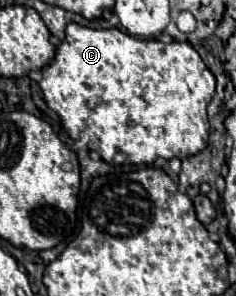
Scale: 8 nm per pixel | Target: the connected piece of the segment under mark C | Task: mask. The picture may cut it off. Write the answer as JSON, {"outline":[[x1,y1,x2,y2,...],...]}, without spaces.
{"outline":[[69,23,67,35,51,65,43,69,39,85,47,107,61,117,69,137,73,141,85,138,88,148,97,151,109,165,151,165,157,157,185,159,207,147,207,105,215,93,215,77,191,43,163,43,131,37,119,29,89,29]]}

